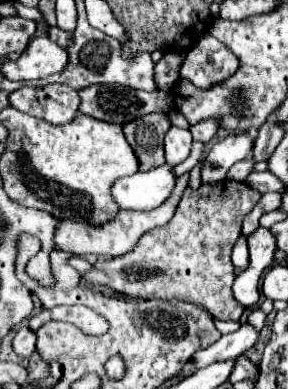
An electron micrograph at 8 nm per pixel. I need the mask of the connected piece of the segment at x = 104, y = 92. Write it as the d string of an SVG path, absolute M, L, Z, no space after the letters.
M93 85L87 89L79 91L81 97L81 107L79 111L99 119L99 121L107 121L107 123L117 123L117 125L125 125L137 117L143 117L147 113L155 113L155 111L171 111L173 109L173 95L169 91L137 91L137 89L129 89L123 85Z

